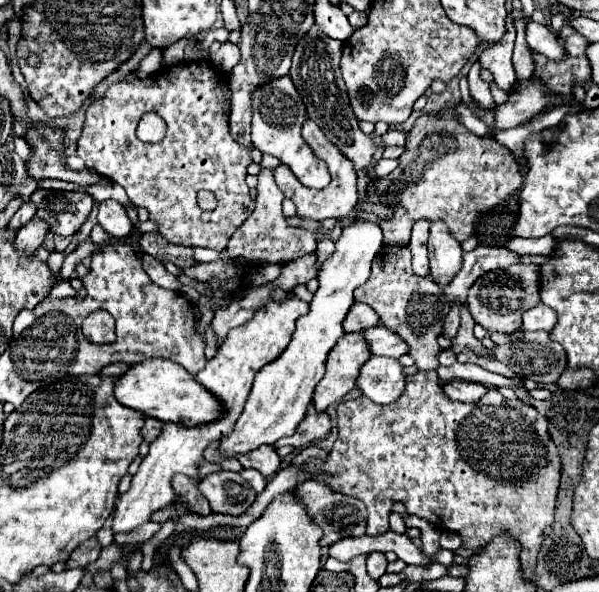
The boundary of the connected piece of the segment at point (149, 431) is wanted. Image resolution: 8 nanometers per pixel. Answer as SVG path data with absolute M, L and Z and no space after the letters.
M145 417L145 425L143 425L143 429L141 429L141 435L143 435L145 443L151 443L151 441L157 437L161 425L163 425L161 421L157 421L157 419L153 419L153 417Z

